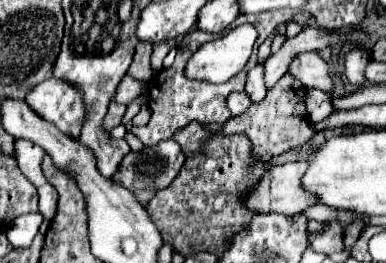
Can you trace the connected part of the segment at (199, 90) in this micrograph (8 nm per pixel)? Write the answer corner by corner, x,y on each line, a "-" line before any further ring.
179,47
179,49
177,49
177,57
175,57
173,67
169,67
169,69
161,69
161,71
151,79
151,83
149,83
149,109
153,111
153,113
151,113
151,119
149,119
149,123
147,123
145,127
133,127
133,129
131,129
131,133
133,133
135,137
139,137
139,141
141,141
143,145
155,145
155,143
159,143
159,141
163,141
163,139
171,139
173,133
175,133
177,129
185,127
185,125
191,123
191,121
225,125
225,123
231,119
231,111
227,109
225,99
227,99
229,93
233,93
233,91
243,91
243,89
245,89
245,77
247,77
247,71
241,71
237,77
229,79
227,83
219,83
219,85
209,83
209,81
187,79
183,71
185,71
185,65
187,65
187,61
189,61
189,51
193,53
194,50
189,50
189,47

